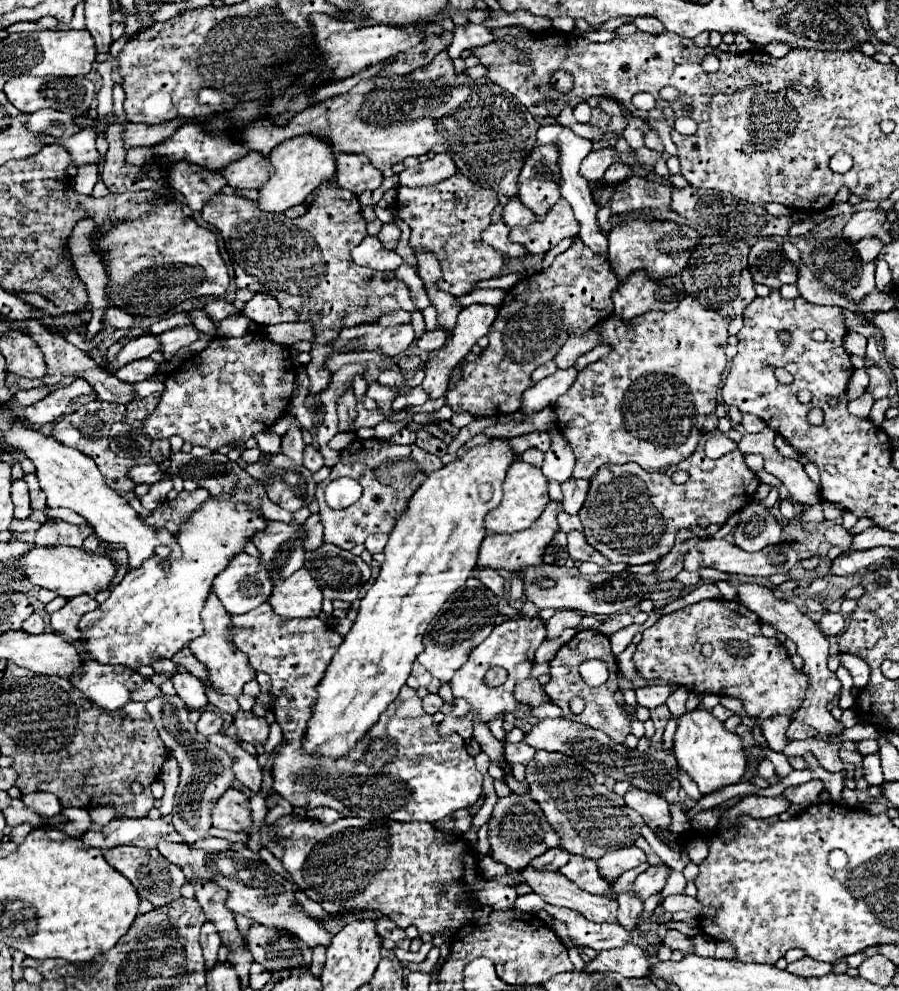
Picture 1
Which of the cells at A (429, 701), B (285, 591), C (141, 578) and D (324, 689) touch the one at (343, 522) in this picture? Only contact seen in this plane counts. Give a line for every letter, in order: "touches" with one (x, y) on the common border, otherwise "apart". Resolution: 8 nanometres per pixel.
A: apart
B: apart
C: apart
D: touches (421, 484)

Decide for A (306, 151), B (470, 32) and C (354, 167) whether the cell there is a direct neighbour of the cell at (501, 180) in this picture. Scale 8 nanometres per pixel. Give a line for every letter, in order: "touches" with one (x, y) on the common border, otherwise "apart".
A: touches (306, 133)
B: touches (448, 55)
C: touches (365, 156)

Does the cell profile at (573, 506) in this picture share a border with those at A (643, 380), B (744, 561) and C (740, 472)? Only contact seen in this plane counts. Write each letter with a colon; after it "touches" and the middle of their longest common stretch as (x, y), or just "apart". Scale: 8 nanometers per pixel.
A: touches (580, 478)
B: apart
C: touches (585, 499)

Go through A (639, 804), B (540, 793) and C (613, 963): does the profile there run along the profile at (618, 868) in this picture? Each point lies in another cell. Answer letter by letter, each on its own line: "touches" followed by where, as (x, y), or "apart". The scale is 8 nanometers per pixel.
A: apart
B: touches (615, 848)
C: apart

